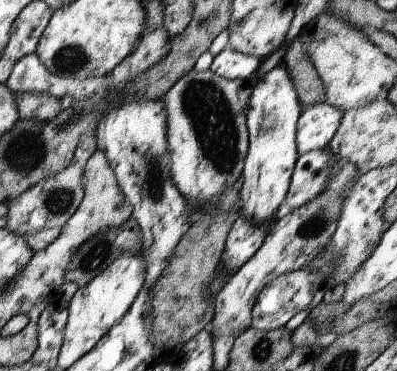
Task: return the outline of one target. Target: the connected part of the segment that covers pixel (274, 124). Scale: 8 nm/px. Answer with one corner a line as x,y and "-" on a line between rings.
278,64
255,83
247,114
250,152
247,154
241,183
241,215
246,218
255,222
278,219
277,212
291,190
291,177
299,162
298,124
302,109
295,85
284,64

